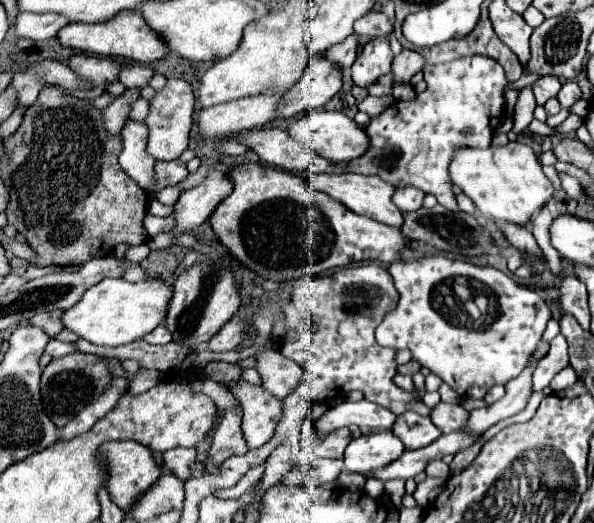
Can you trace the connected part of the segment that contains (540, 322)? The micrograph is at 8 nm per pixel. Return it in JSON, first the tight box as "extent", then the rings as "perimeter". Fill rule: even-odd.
{"extent":[376,255,552,399],"perimeter":[[[432,255],[412,261],[398,261],[388,267],[400,297],[396,309],[390,311],[376,327],[376,341],[384,347],[394,347],[396,351],[408,349],[412,359],[442,377],[442,381],[448,383],[460,397],[482,399],[490,387],[504,385],[508,379],[520,375],[528,363],[528,357],[538,347],[552,311],[534,289],[518,285],[502,271],[456,261],[456,275],[476,277],[496,295],[494,303],[482,311],[478,321],[474,321],[474,327],[458,327],[442,317],[442,313],[432,305],[432,291],[438,285],[438,271],[442,273],[442,263],[446,263],[444,269],[448,269],[450,259]]]}

